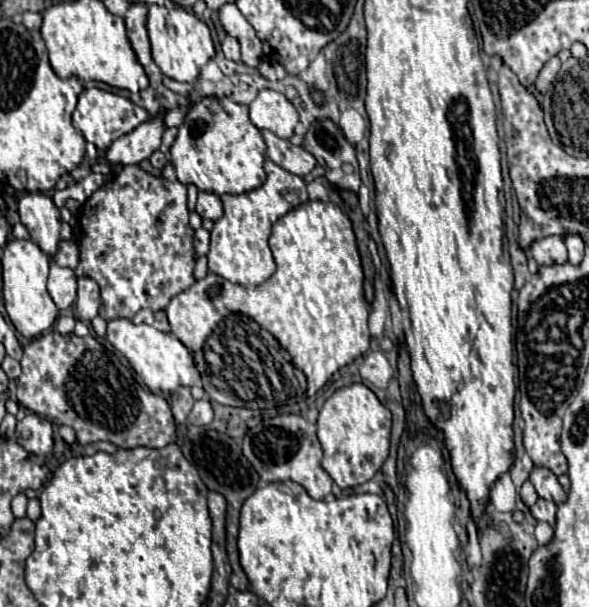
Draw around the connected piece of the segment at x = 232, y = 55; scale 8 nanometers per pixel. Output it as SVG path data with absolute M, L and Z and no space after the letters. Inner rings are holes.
M225 36L225 38L221 40L221 50L223 50L225 58L229 58L229 60L235 60L235 62L239 62L239 60L241 60L239 42L237 42L235 38L231 38L231 36Z

